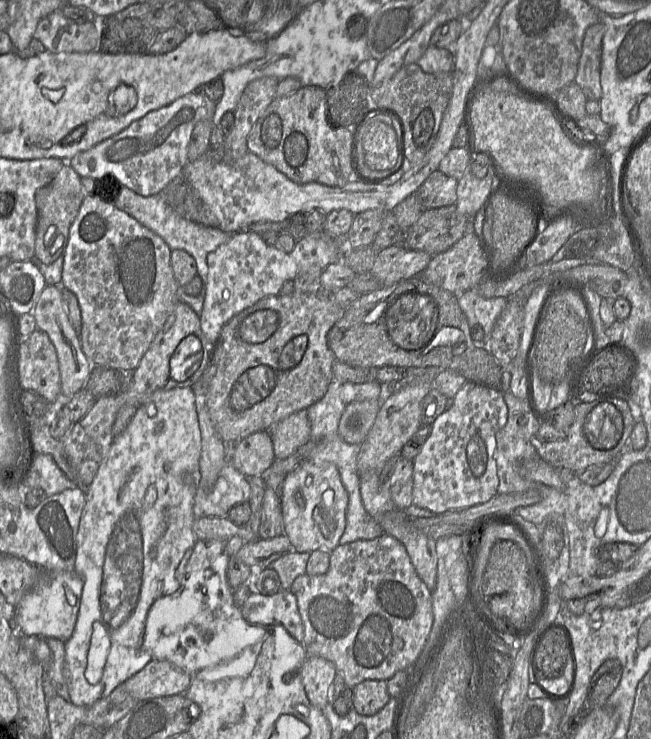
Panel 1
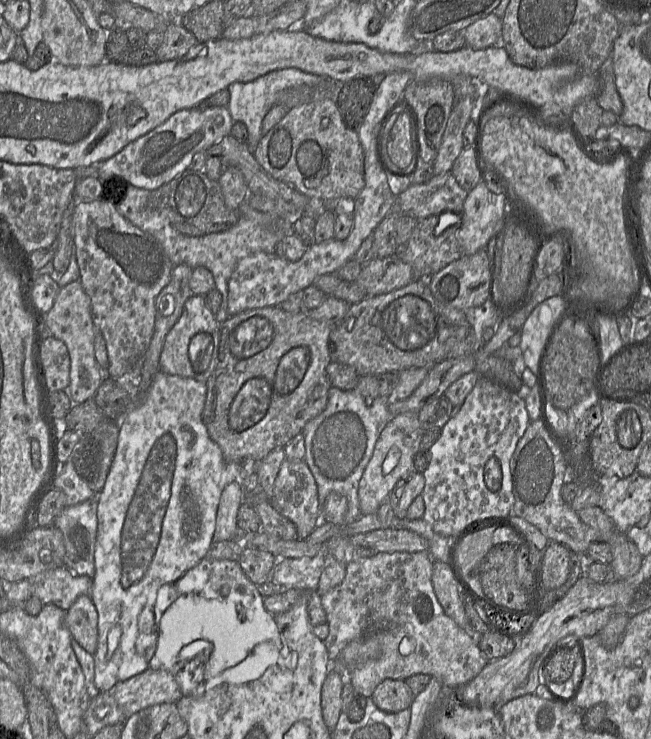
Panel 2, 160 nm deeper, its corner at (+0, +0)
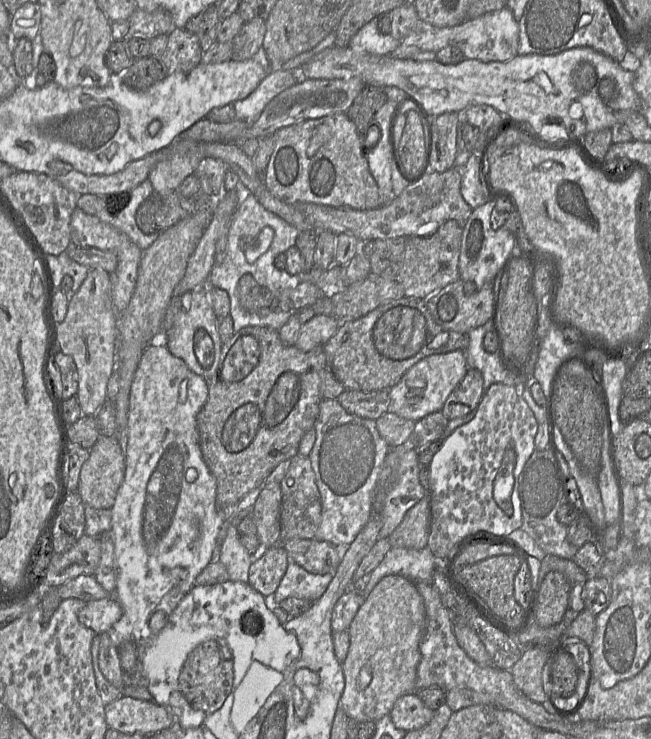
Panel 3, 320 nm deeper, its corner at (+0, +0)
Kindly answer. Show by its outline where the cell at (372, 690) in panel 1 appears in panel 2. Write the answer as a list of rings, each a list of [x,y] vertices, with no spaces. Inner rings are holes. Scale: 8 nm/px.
[[[387,680],[379,684],[371,699],[381,711],[387,714],[397,714],[408,710],[412,699],[405,681]]]

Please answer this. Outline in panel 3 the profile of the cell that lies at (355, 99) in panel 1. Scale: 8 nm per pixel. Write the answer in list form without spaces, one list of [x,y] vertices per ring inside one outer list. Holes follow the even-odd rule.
[[[366,85],[347,110],[347,117],[355,124],[359,132],[365,132],[375,113],[387,101],[383,87]]]

